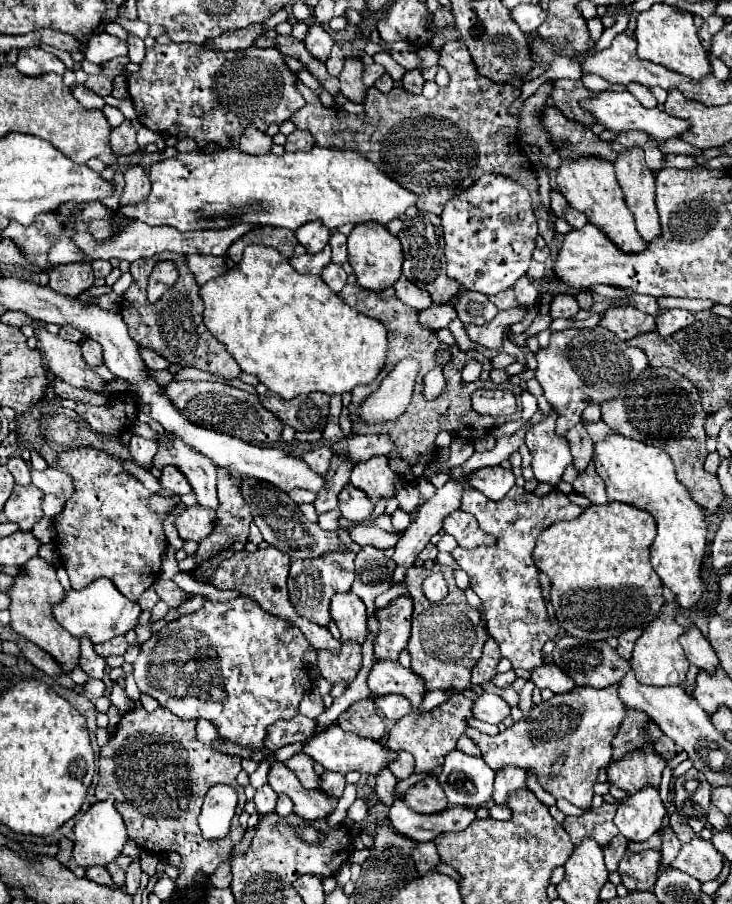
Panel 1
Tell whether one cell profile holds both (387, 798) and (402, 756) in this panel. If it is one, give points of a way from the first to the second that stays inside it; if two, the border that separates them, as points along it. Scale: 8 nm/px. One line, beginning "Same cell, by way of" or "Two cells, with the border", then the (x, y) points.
Two cells, with the border (389, 768), (391, 770), (391, 773), (395, 775), (398, 781)

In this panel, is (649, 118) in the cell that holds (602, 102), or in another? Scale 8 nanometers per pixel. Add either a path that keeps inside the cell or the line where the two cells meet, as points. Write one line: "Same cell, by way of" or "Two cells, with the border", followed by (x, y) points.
Same cell, by way of (619, 120), (638, 118)

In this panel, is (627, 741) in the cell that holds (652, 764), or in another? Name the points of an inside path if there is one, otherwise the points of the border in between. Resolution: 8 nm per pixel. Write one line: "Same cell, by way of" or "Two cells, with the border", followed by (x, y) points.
Two cells, with the border (612, 762), (621, 760), (623, 759), (623, 757), (626, 757), (629, 753), (632, 753), (636, 750), (646, 748), (654, 750)

